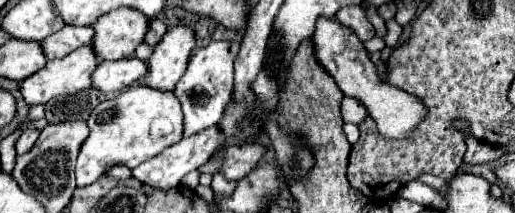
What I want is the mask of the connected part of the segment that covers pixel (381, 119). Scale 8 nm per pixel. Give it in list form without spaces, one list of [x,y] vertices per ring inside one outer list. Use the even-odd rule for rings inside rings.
[[[320,18],[316,22],[316,32],[312,38],[314,38],[318,62],[326,70],[330,70],[330,74],[334,76],[344,96],[354,96],[356,100],[360,100],[360,104],[368,110],[368,116],[376,122],[378,132],[392,140],[410,140],[414,136],[414,130],[426,118],[428,110],[424,102],[418,96],[412,96],[396,86],[390,86],[386,80],[382,80],[364,44],[358,40],[358,36],[350,28],[340,26],[336,18]]]

